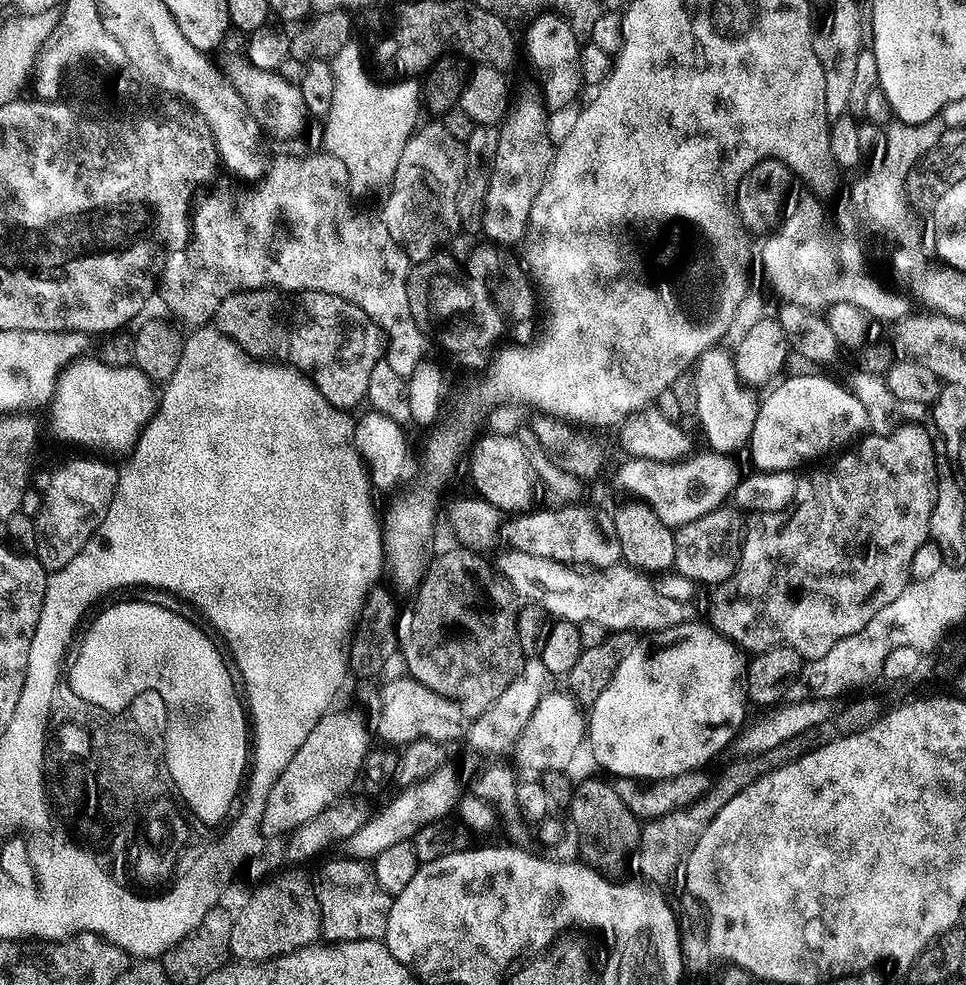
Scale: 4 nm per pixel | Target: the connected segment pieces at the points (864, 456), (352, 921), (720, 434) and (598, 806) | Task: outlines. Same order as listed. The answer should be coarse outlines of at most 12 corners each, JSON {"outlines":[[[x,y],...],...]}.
{"outlines":[[[865,435],[747,517],[710,623],[805,661],[930,540],[936,452]],[[349,856],[314,878],[327,943],[381,940],[393,899]],[[731,351],[697,360],[694,414],[707,447],[733,455],[753,434],[759,399]],[[604,780],[572,790],[579,859],[605,878],[629,863],[641,821]]]}

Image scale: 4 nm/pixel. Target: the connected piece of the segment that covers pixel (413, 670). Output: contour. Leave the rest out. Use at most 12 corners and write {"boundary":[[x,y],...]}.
{"boundary":[[475,551],[396,618],[407,675],[475,718],[518,671],[518,600]]}

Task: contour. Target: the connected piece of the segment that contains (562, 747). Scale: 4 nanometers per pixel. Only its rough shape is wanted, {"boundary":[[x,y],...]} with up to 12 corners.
{"boundary":[[550,690],[520,735],[529,773],[568,772],[586,748],[586,712]]}

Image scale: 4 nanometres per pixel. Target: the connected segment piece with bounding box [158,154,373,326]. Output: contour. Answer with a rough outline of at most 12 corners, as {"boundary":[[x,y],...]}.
{"boundary":[[271,163],[199,201],[159,295],[204,326],[235,292],[340,292],[346,166]]}

